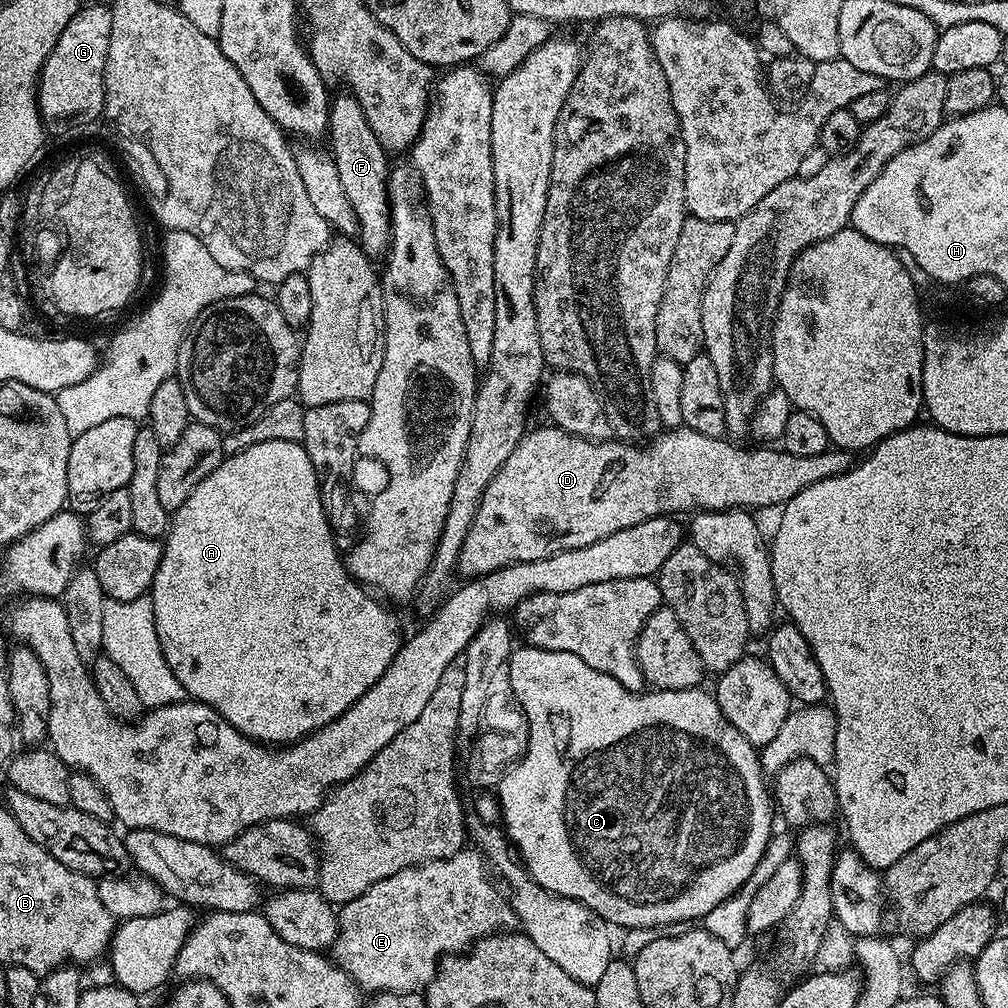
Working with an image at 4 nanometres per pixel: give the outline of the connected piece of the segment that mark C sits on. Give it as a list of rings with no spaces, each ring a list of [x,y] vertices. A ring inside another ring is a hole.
[[[531,646],[523,647],[517,647],[513,651],[512,657],[508,659],[508,665],[510,666],[510,686],[514,690],[514,694],[518,698],[518,702],[528,719],[528,748],[524,752],[523,758],[513,768],[509,768],[507,772],[501,775],[498,781],[498,789],[500,788],[500,792],[498,791],[498,799],[502,813],[503,831],[506,833],[509,841],[514,845],[515,851],[518,853],[525,870],[532,876],[532,880],[538,886],[544,887],[556,896],[579,900],[589,907],[590,910],[599,914],[609,925],[615,926],[616,928],[618,926],[620,930],[627,930],[629,928],[663,929],[665,927],[664,924],[680,924],[676,926],[684,926],[689,922],[703,921],[704,916],[710,914],[710,910],[714,910],[714,906],[726,902],[726,898],[730,898],[735,892],[741,891],[745,887],[744,883],[749,883],[752,880],[754,866],[758,866],[758,862],[764,857],[764,851],[768,849],[769,844],[773,843],[774,840],[774,835],[772,836],[774,800],[770,795],[769,785],[768,788],[764,785],[766,773],[760,766],[757,745],[752,744],[746,738],[742,738],[742,734],[738,734],[738,730],[734,730],[732,723],[722,714],[715,695],[711,691],[704,692],[705,689],[703,687],[687,688],[686,690],[645,690],[642,692],[631,692],[623,688],[614,678],[610,678],[610,674],[602,674],[598,670],[594,670],[594,666],[586,666],[586,662],[582,662],[582,658],[574,658],[574,654],[562,654],[554,650],[542,650],[541,648],[533,648]]]

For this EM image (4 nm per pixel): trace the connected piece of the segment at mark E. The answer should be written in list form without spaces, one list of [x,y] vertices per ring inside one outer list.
[[[461,850],[445,860],[431,860],[425,864],[418,864],[415,868],[398,870],[398,874],[390,874],[390,878],[386,878],[382,882],[374,882],[374,886],[370,886],[370,890],[366,890],[349,904],[343,905],[338,912],[336,940],[330,949],[331,959],[334,961],[336,967],[342,969],[354,983],[360,985],[361,989],[368,991],[369,988],[369,993],[372,994],[378,992],[420,992],[427,988],[428,983],[436,977],[436,969],[445,956],[467,953],[468,949],[477,940],[481,940],[482,937],[491,936],[499,933],[501,930],[515,929],[518,924],[516,914],[512,909],[509,897],[503,891],[500,893],[501,885],[499,883],[496,885],[492,881],[493,873],[490,871],[488,861],[480,855],[479,851],[468,851]]]

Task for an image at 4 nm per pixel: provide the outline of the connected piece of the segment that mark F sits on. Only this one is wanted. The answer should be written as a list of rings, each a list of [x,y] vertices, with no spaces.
[[[351,94],[333,95],[328,106],[327,147],[338,166],[338,182],[354,206],[354,218],[358,218],[358,243],[369,258],[383,257],[392,240],[392,203],[388,200],[389,153],[374,138],[374,130],[366,122],[362,106]]]

